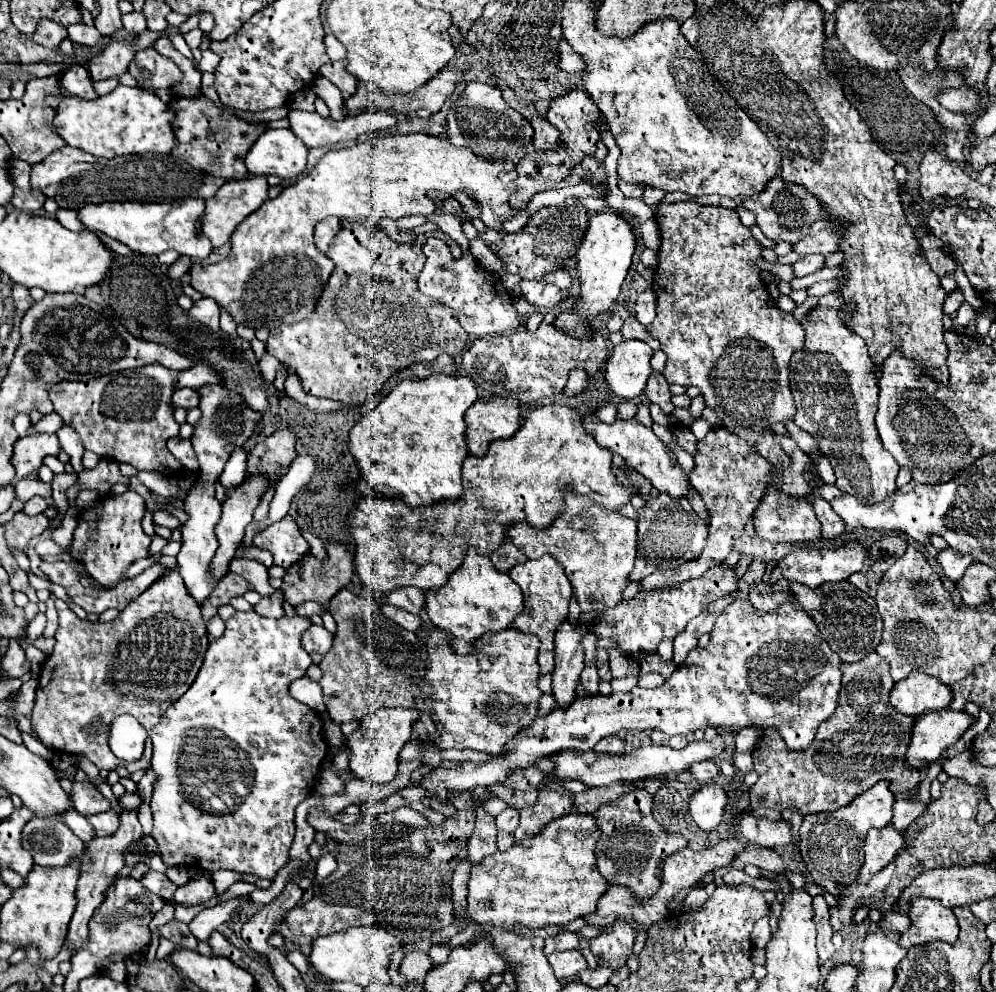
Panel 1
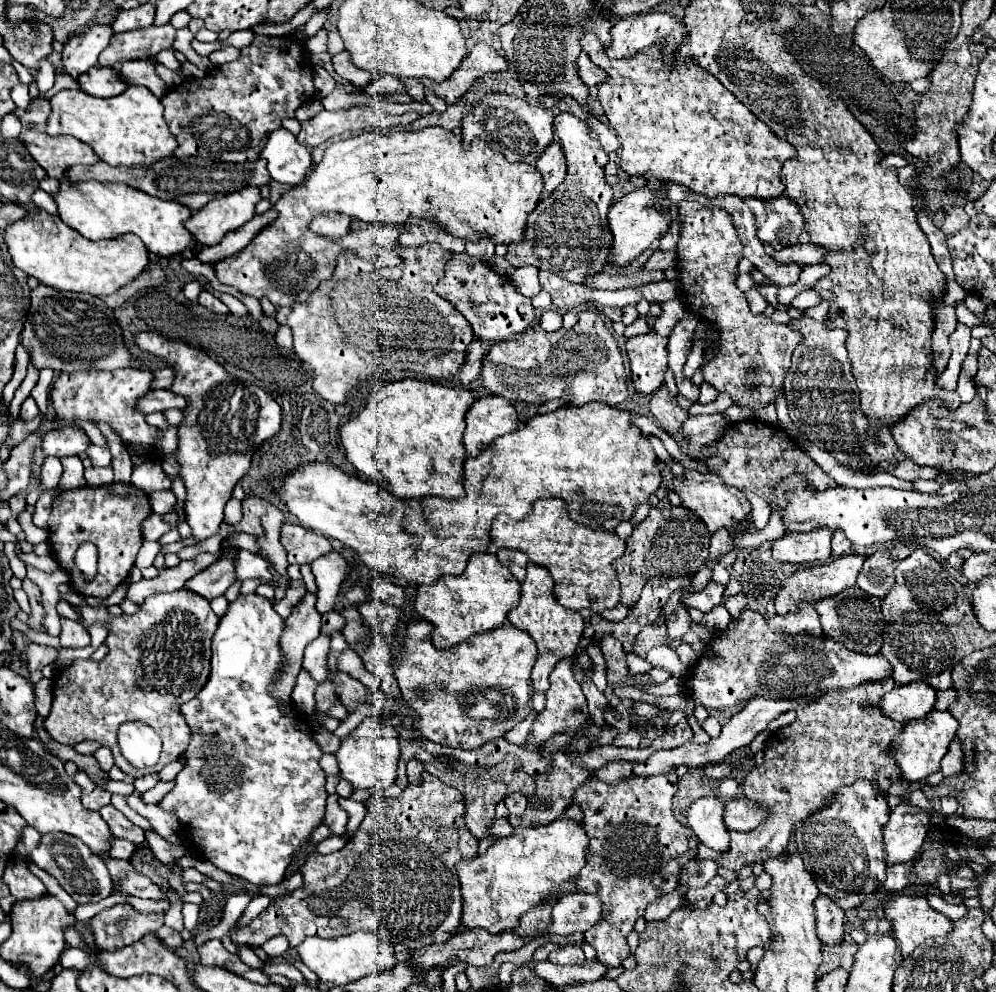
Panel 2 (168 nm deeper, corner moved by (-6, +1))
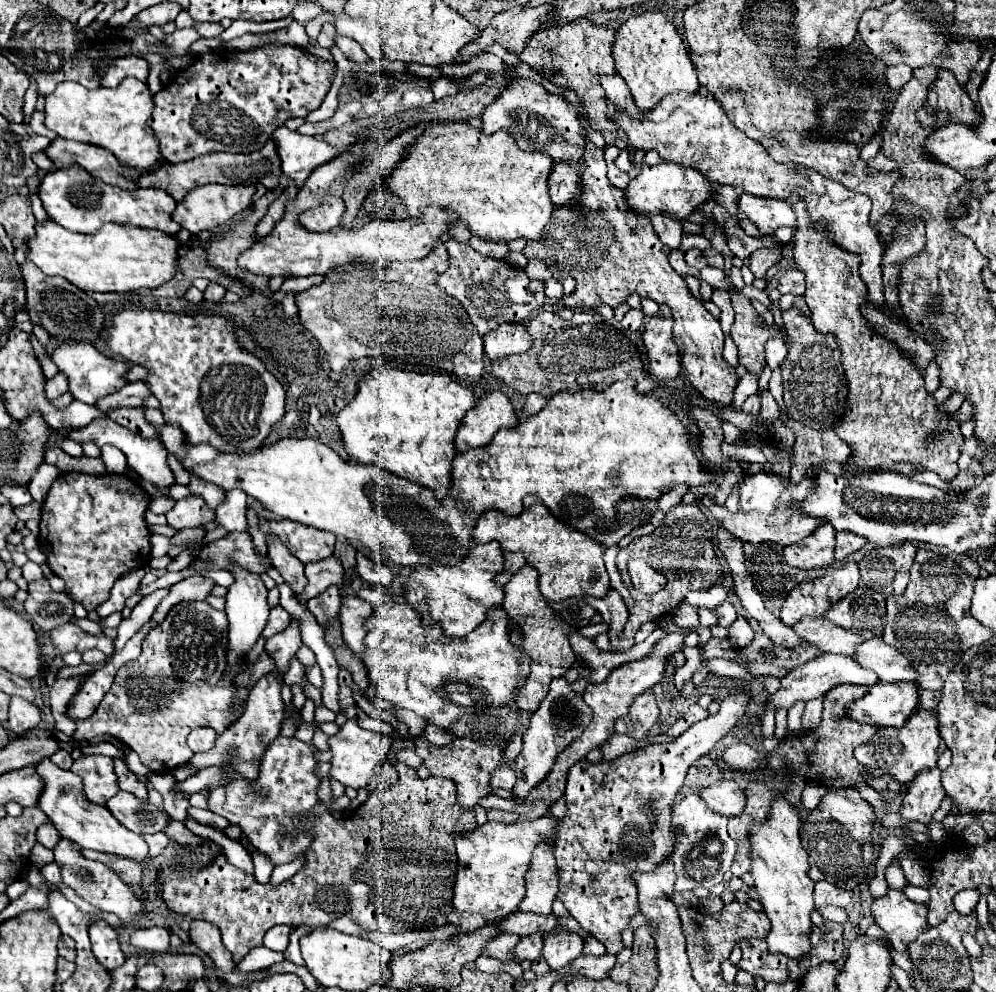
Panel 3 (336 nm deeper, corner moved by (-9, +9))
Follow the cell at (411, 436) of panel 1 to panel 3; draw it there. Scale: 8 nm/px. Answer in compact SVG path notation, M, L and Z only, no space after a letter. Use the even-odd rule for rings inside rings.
M377 368L368 374L357 396L339 412L337 424L341 428L343 446L351 460L359 464L379 464L391 474L427 486L435 492L449 492L453 474L451 464L455 458L455 436L465 412L475 406L475 396L467 386L451 380L449 374L421 374L421 372L385 372Z

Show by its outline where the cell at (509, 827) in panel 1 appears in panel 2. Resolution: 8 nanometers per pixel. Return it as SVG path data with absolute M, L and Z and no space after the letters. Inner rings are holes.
M522 792L508 794L508 796L504 798L504 804L506 804L506 808L508 808L510 814L518 816L518 814L522 814L522 812L526 810L526 796L524 796Z

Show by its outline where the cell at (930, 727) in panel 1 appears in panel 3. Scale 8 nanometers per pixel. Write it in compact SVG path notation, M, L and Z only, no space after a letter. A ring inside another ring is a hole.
M917 710L901 728L889 728L889 730L877 730L875 736L861 744L855 750L855 758L869 766L879 778L891 776L897 782L911 782L921 770L927 770L931 766L937 766L939 756L947 750L945 742L941 742L941 736L937 734L937 716L931 710ZM895 738L901 742L901 746L895 746Z

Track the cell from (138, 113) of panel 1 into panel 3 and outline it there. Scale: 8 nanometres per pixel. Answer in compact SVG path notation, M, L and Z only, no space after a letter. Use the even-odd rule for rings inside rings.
M125 78L117 88L87 90L77 82L61 82L45 102L45 126L65 140L79 140L111 150L123 164L149 170L161 160L161 148L147 120L153 114L153 92L137 78Z

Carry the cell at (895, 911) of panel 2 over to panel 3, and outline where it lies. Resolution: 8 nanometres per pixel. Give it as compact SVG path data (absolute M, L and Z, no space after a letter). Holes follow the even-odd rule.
M887 890L885 896L881 896L881 898L877 898L873 902L873 908L871 910L873 910L875 922L885 930L891 946L897 952L905 952L907 950L907 944L911 940L915 940L921 932L925 932L929 928L929 924L927 924L927 906L909 900L903 894L903 890Z

